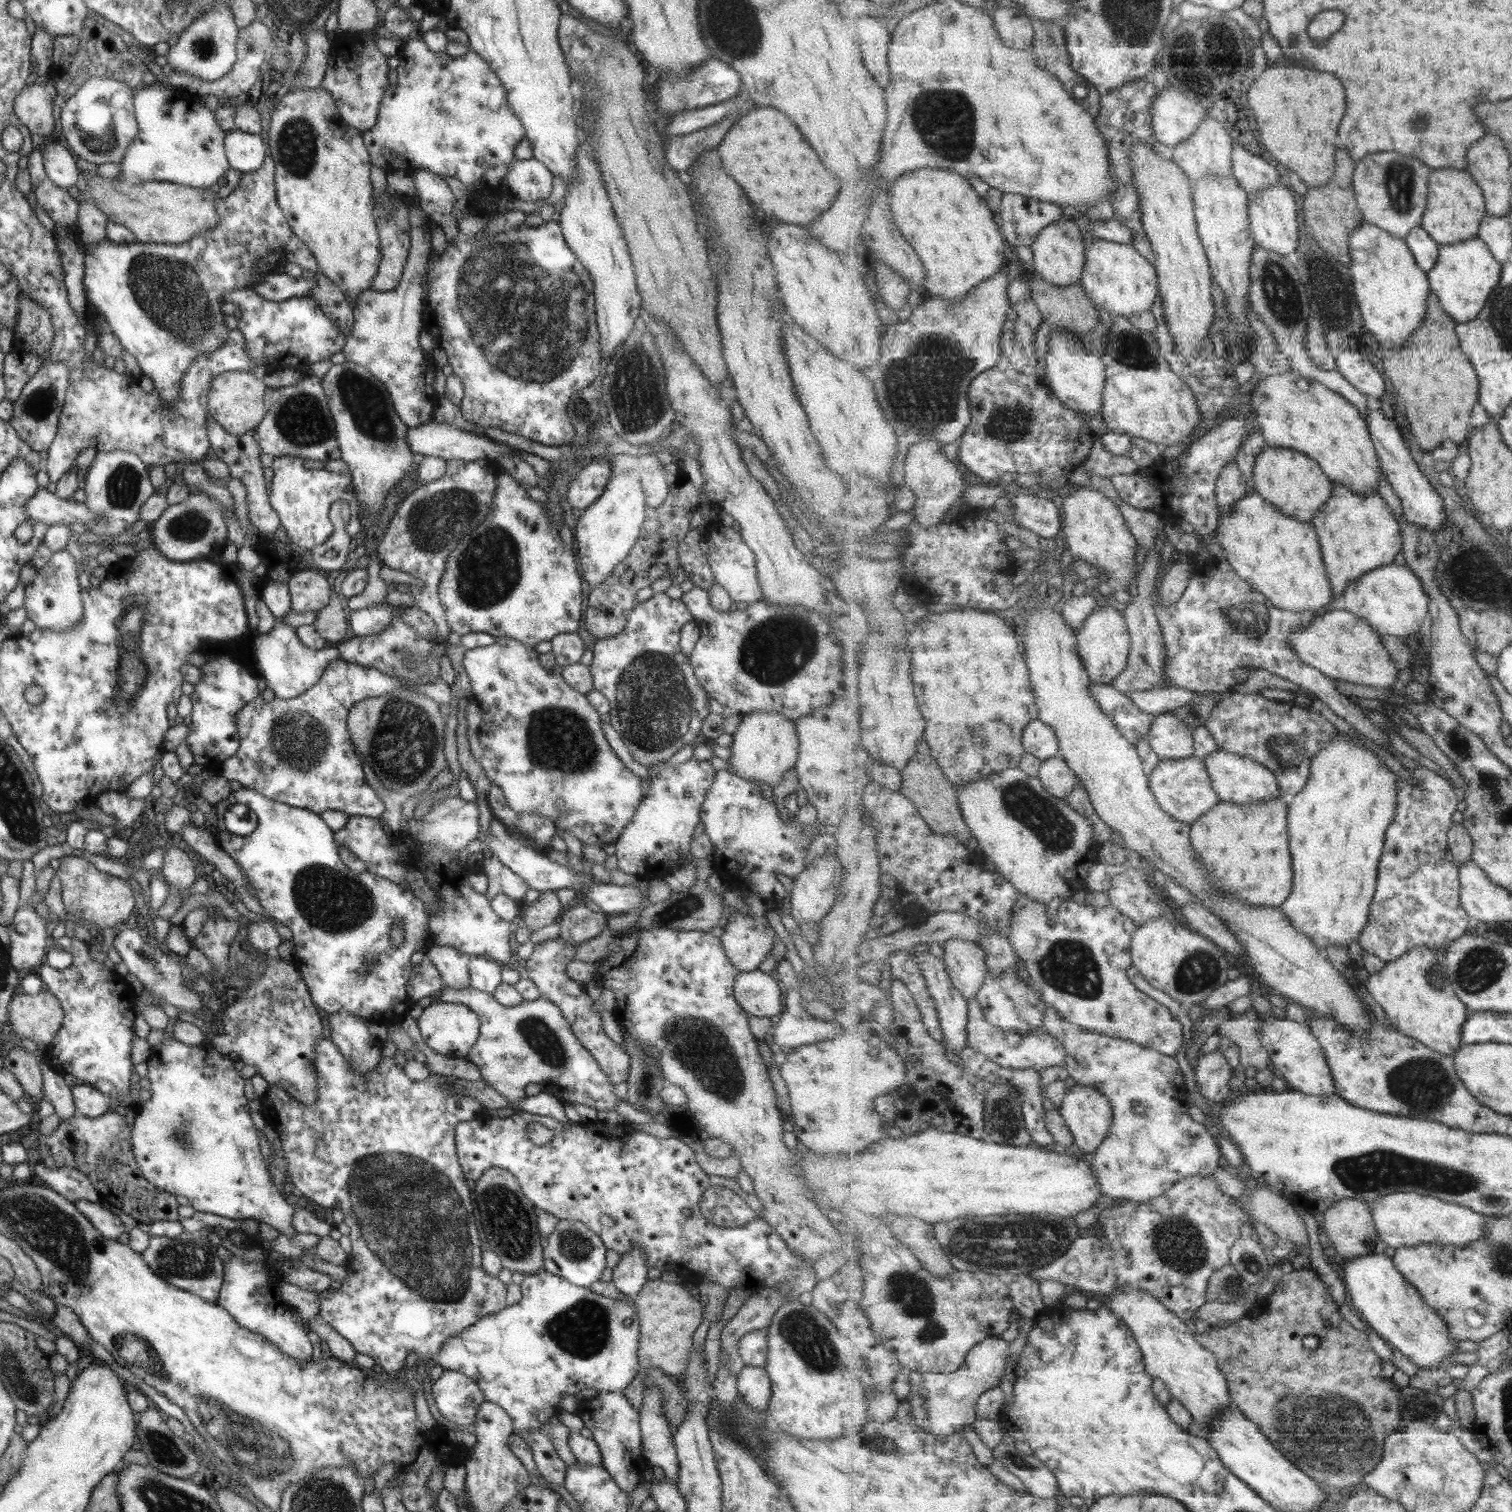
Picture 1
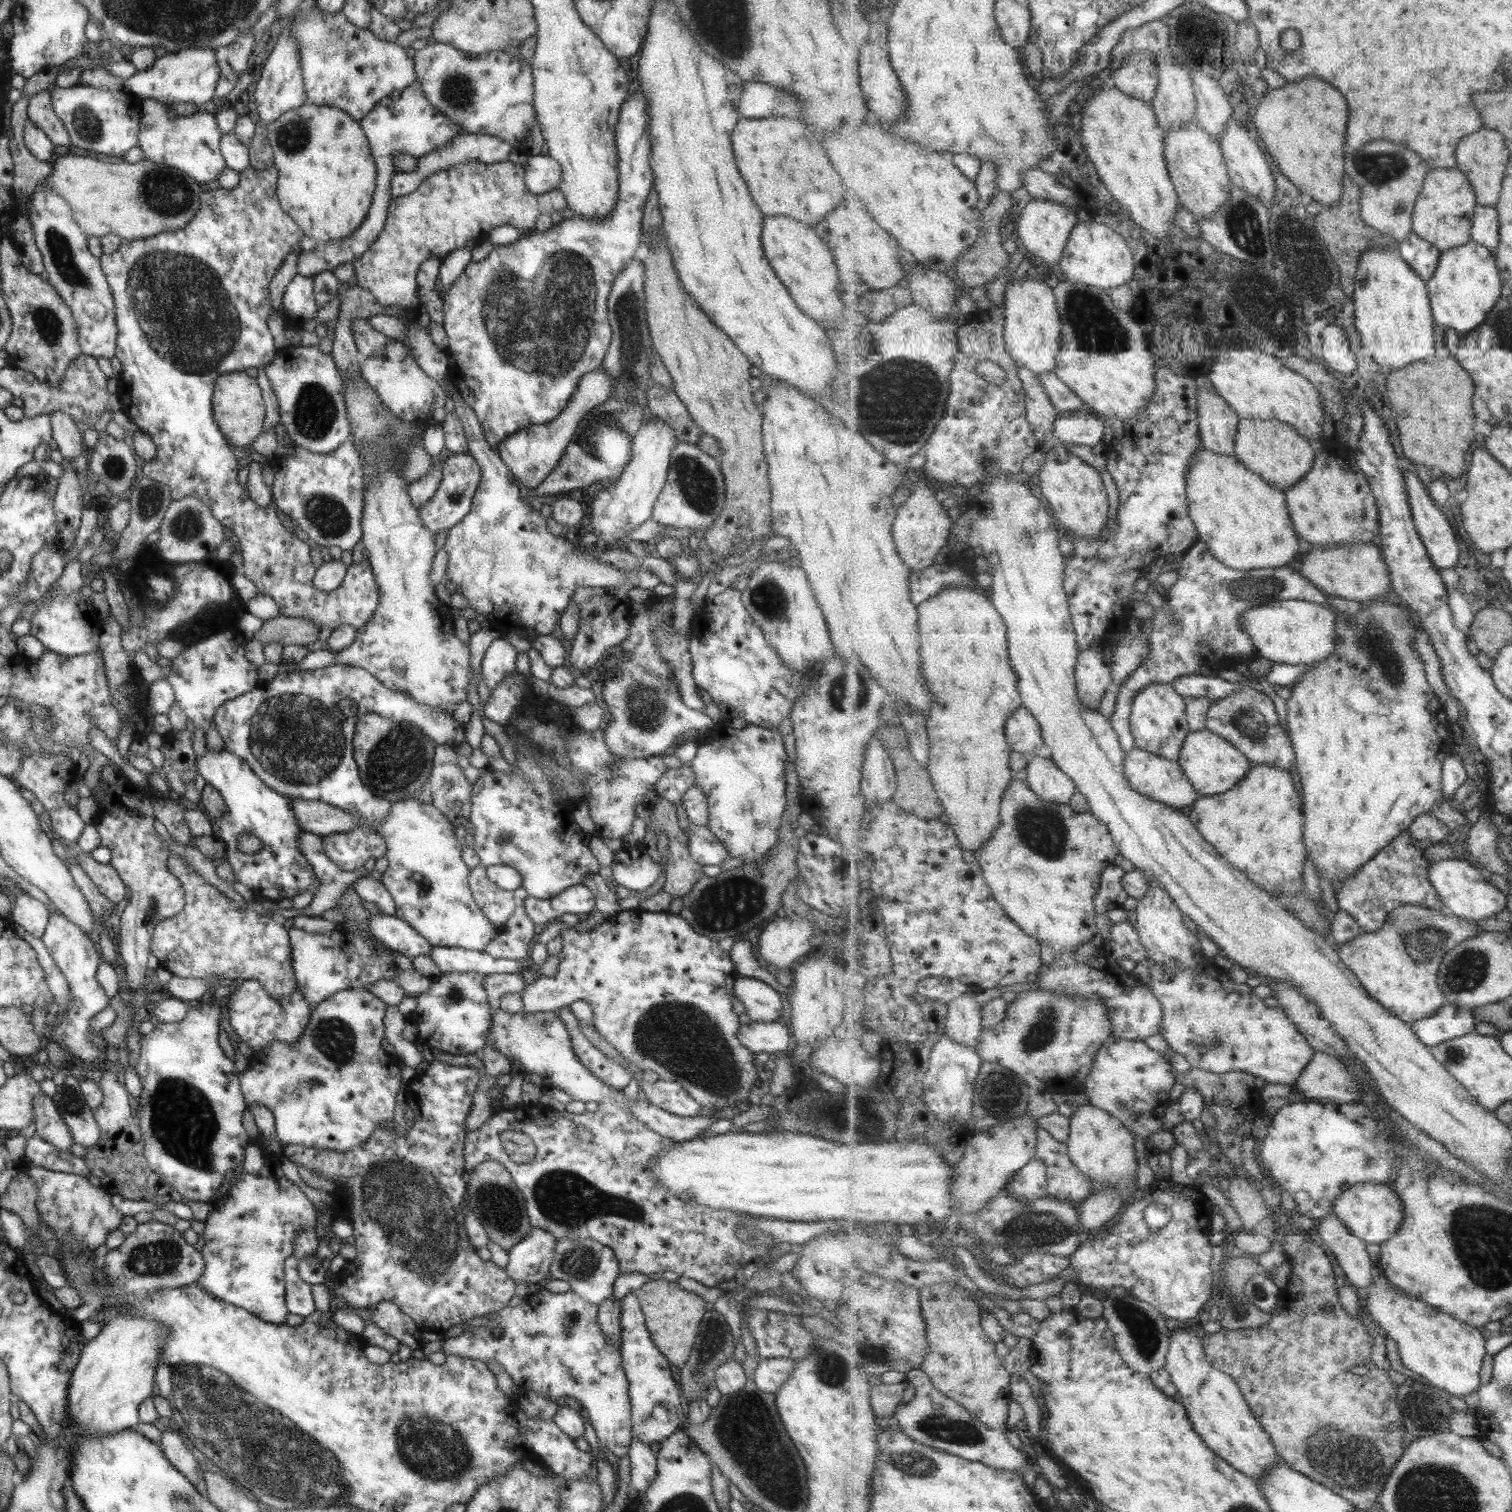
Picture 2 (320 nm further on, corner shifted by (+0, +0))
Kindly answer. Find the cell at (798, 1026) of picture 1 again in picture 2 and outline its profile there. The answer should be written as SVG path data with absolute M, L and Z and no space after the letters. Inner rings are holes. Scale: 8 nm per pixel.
M780 1019L773 1022L753 1022L740 1024L736 1034L738 1043L754 1054L781 1054L789 1045L791 1037L784 1022Z

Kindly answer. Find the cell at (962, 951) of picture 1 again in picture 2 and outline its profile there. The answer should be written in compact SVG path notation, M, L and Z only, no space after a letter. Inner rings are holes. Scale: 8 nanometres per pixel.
M976 990L952 1000L948 1005L944 1034L959 1044L976 1049L983 1029L983 1006L975 1000Z

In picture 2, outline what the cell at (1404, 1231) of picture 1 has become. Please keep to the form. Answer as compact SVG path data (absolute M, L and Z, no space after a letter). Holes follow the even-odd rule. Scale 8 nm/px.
M1376 1182L1352 1186L1335 1199L1333 1210L1355 1235L1378 1246L1398 1233L1405 1216L1404 1204L1399 1195L1388 1184Z

